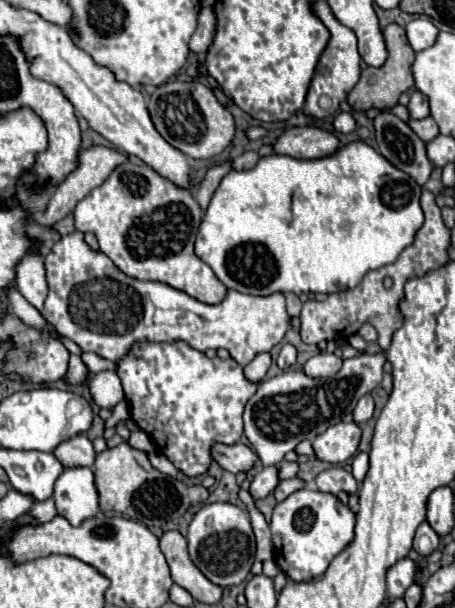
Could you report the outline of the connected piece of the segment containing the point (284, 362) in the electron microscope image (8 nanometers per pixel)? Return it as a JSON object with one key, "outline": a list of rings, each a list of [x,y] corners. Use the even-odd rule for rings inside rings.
{"outline":[[[285,344],[285,346],[281,348],[279,358],[277,358],[277,366],[279,366],[281,370],[291,368],[291,366],[295,364],[295,356],[297,356],[297,350],[295,350],[291,344]]]}

